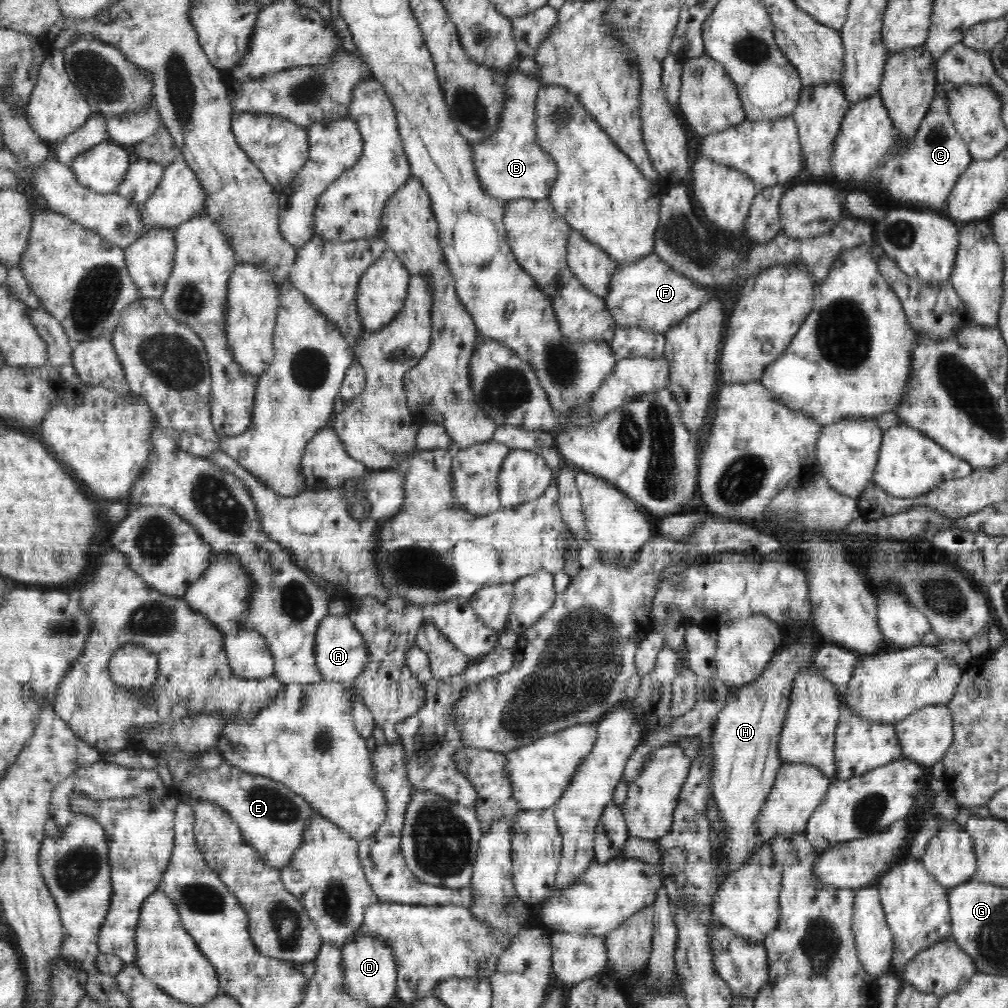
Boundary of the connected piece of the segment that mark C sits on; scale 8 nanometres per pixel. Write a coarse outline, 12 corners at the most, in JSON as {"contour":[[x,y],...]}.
{"contour":[[939,87],[888,190],[946,206],[973,159]]}

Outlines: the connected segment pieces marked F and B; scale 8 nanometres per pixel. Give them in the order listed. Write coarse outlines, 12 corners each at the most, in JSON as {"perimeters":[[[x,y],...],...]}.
{"perimeters":[[[646,254],[620,264],[605,304],[617,325],[665,334],[708,302]],[[512,74],[498,130],[471,143],[482,189],[548,199],[558,169],[536,143],[544,85]]]}

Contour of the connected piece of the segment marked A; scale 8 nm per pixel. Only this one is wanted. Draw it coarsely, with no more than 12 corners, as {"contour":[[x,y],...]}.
{"contour":[[349,615],[325,616],[314,657],[324,680],[351,683],[370,653]]}

